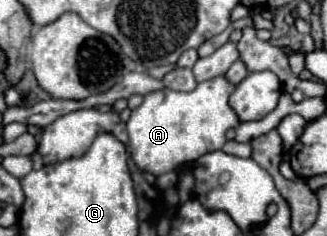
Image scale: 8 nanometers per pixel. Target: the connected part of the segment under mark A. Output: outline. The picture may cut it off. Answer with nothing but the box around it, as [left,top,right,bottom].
[126,76,240,176]

